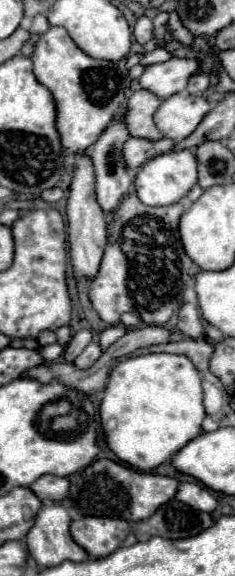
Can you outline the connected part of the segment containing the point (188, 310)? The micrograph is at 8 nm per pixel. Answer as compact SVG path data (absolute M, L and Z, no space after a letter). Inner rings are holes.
M193 303L181 305L181 309L179 309L179 329L185 335L189 335L191 339L205 339L205 329L203 329L197 305L193 305Z

